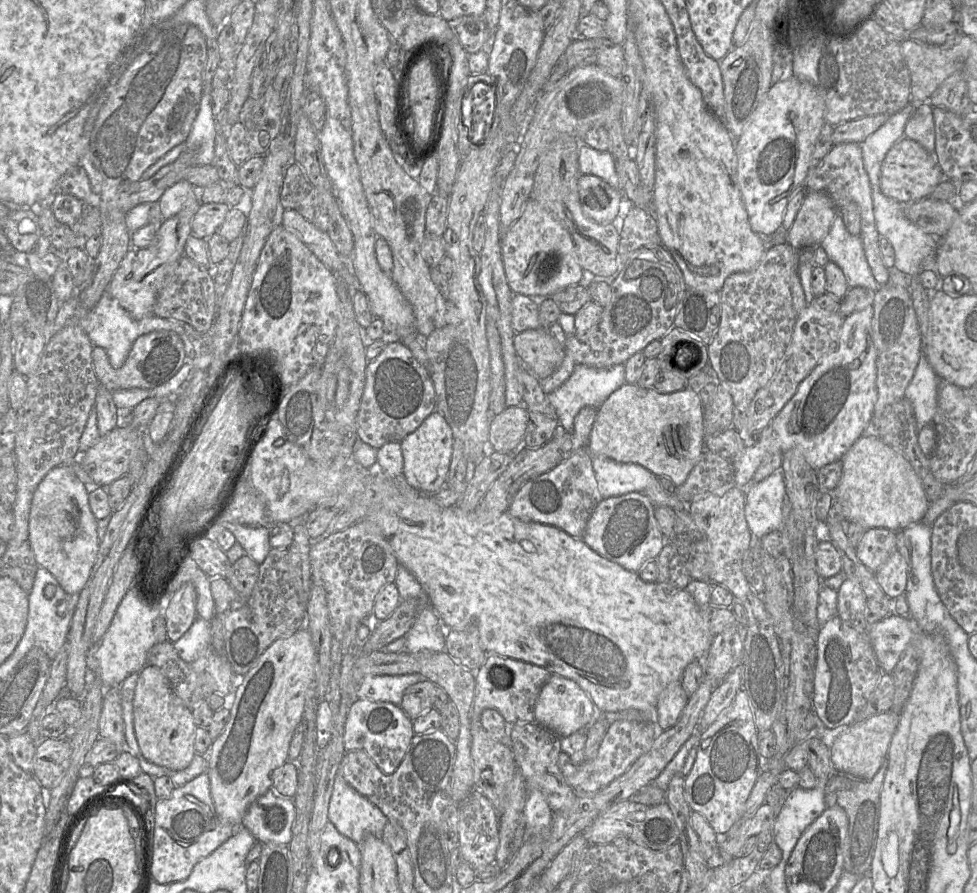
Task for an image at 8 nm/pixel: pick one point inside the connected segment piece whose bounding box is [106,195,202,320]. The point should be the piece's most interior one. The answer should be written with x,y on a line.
136,283

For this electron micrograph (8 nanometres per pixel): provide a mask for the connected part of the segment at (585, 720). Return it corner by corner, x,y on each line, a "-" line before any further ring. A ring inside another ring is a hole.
551,674
543,685
535,705
535,722
560,737
567,737
578,731
586,731
598,711
587,693
574,681
558,674

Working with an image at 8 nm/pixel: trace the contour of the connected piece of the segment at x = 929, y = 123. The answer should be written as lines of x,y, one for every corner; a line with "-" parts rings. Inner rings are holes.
928,104
918,106
908,119
904,136
919,143
927,152
935,151
935,124
932,108

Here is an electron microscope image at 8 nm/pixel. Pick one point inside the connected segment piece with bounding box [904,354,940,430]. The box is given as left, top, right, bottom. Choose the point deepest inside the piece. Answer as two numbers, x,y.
922,391

